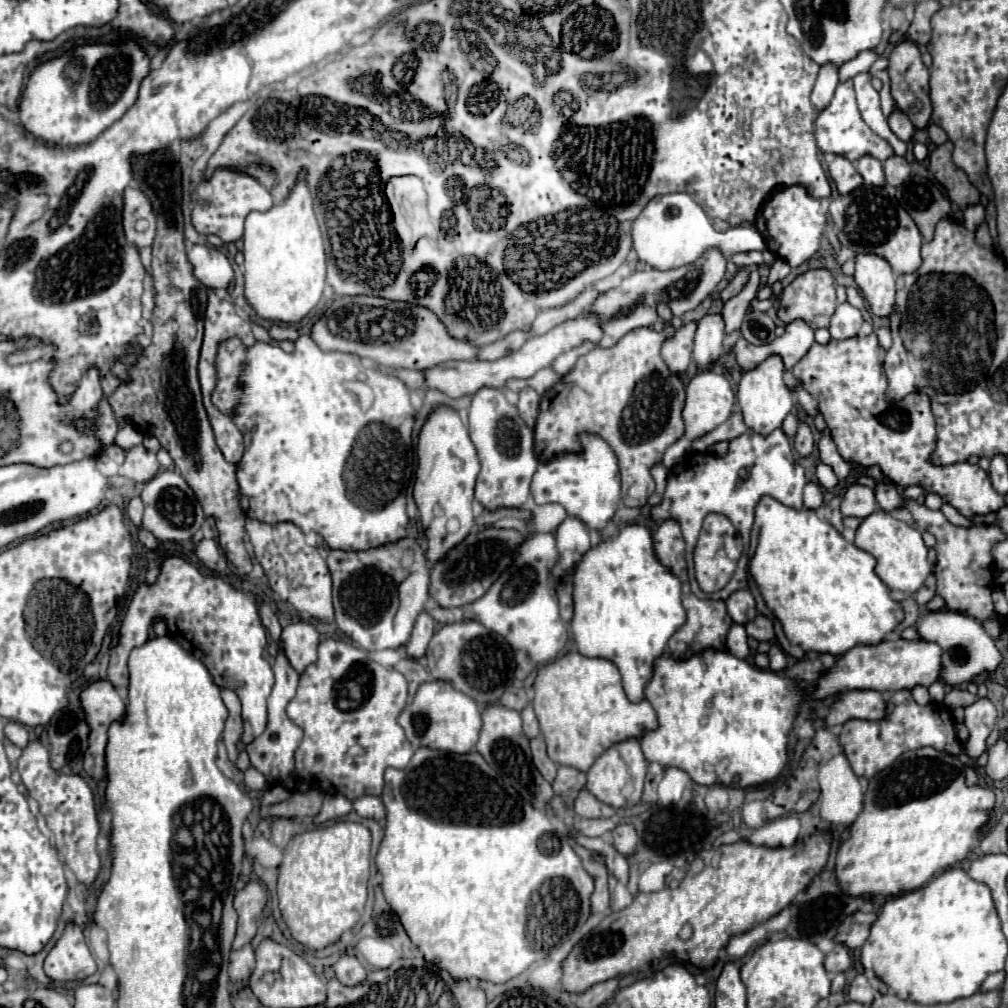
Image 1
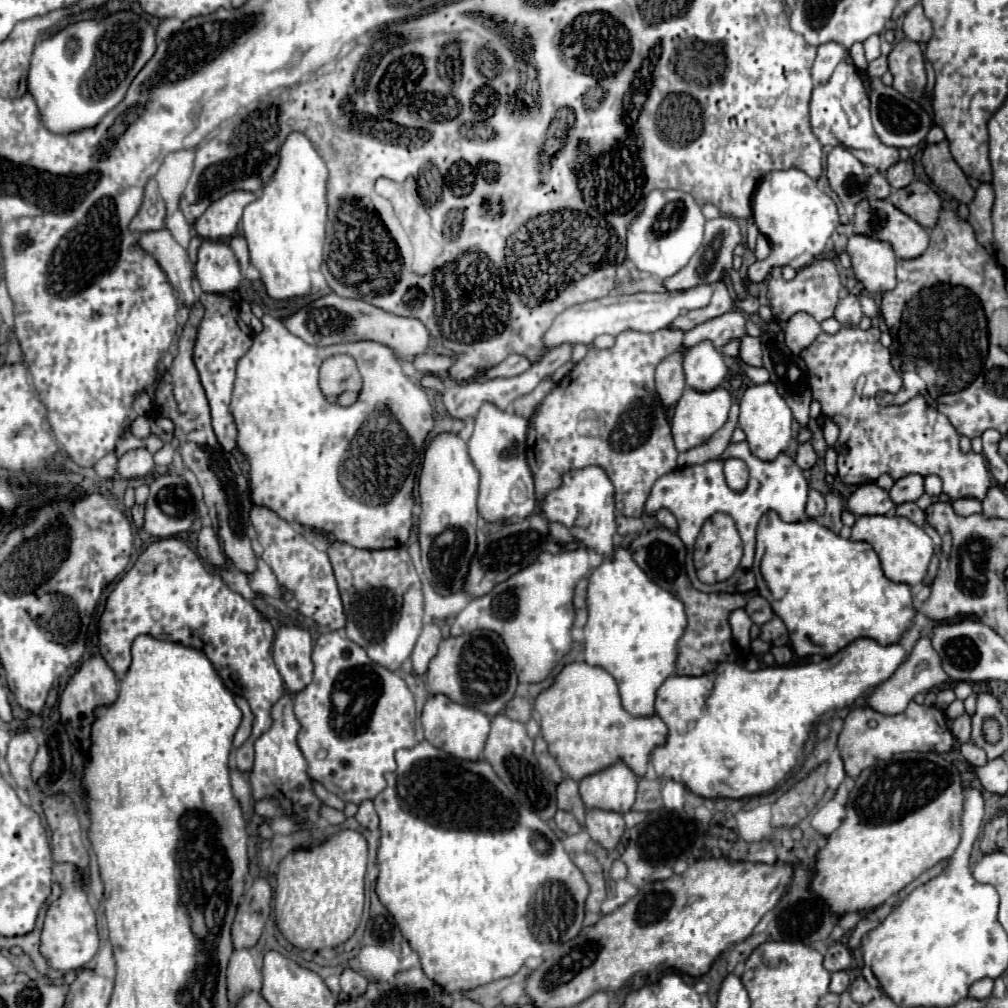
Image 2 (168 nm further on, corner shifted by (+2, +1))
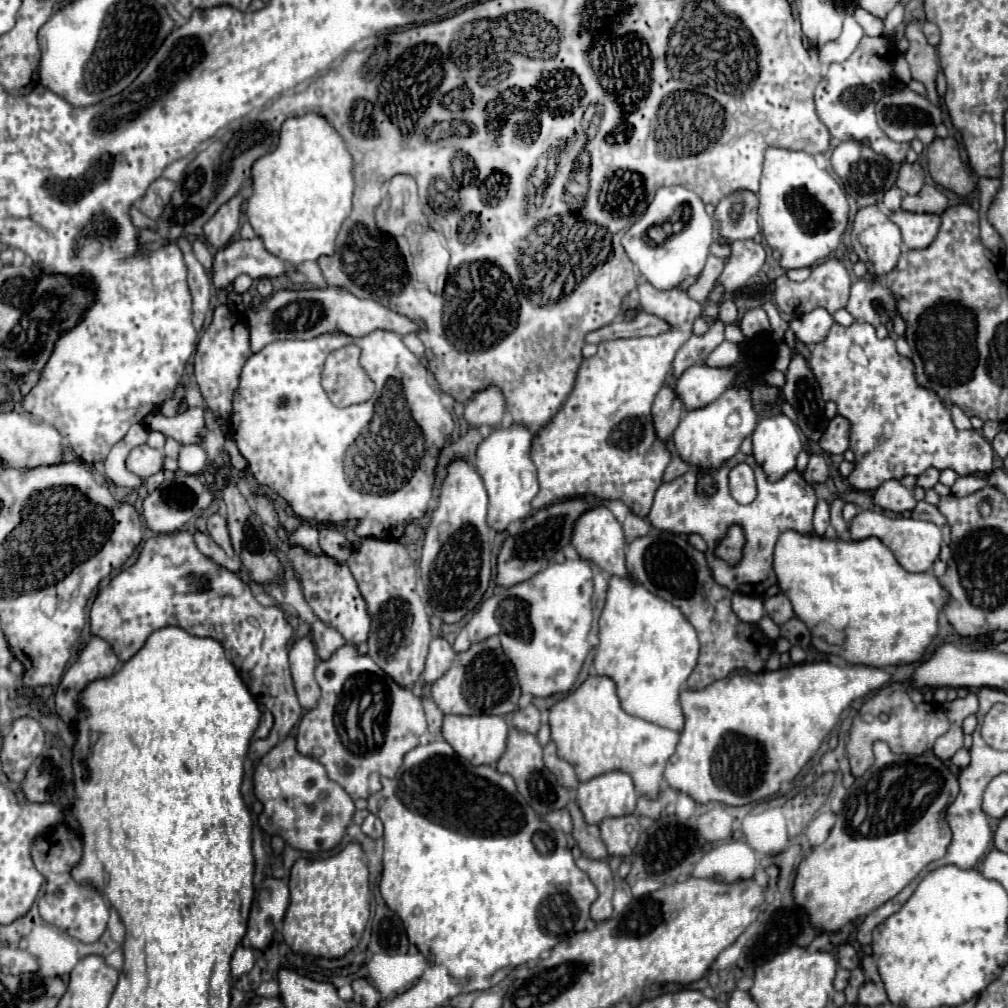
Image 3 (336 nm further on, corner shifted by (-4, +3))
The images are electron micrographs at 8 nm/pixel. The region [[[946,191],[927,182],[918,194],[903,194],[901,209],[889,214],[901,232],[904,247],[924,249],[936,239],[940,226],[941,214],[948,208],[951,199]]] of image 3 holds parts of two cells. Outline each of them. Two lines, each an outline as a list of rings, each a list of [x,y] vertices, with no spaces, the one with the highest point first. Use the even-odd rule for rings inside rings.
[[[927,182],[918,194],[903,194],[901,208],[911,211],[911,213],[941,215],[951,201],[950,198],[946,199],[946,196],[949,197],[946,191],[931,182]]]
[[[901,208],[889,216],[900,229],[904,247],[910,249],[928,247],[936,239],[941,226],[941,215],[938,214],[911,213]]]

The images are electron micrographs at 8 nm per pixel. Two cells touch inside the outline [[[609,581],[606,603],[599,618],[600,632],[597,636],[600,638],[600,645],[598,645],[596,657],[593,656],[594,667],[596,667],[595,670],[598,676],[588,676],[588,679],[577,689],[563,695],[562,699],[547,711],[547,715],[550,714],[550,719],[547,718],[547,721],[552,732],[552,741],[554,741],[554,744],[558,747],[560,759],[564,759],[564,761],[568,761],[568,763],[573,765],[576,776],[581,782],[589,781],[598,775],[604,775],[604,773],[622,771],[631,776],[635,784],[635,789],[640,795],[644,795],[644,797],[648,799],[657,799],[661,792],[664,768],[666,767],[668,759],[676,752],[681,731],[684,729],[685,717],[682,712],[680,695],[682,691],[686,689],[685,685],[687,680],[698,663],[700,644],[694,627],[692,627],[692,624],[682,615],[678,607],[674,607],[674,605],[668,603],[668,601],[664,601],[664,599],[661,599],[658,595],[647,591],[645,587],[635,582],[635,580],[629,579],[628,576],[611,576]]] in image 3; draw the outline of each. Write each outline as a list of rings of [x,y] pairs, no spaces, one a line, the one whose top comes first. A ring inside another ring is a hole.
[[[611,576],[609,581],[606,603],[599,618],[600,632],[597,636],[600,638],[600,645],[596,657],[593,656],[596,673],[614,681],[618,700],[628,714],[681,734],[685,717],[680,695],[686,689],[685,685],[698,663],[700,653],[696,631],[678,607],[647,591],[635,580],[629,579],[628,576]]]
[[[601,676],[587,678],[577,689],[563,695],[562,699],[547,711],[547,715],[550,714],[550,719],[547,718],[547,721],[552,732],[551,738],[558,747],[560,759],[573,765],[576,776],[581,782],[589,781],[604,773],[622,771],[631,776],[640,795],[648,799],[657,799],[661,792],[664,768],[668,759],[676,752],[680,734],[624,711],[617,697],[616,684],[612,679]]]

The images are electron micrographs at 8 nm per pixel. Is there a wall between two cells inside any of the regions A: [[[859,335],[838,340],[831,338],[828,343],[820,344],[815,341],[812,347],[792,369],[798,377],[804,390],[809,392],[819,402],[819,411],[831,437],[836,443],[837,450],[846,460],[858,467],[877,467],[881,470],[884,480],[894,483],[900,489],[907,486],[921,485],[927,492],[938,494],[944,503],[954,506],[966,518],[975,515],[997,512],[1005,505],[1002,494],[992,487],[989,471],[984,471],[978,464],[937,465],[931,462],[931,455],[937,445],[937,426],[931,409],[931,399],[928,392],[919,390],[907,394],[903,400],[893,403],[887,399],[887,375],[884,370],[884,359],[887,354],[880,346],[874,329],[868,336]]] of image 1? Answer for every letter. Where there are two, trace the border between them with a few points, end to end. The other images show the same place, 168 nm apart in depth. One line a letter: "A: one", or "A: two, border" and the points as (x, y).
A: one

